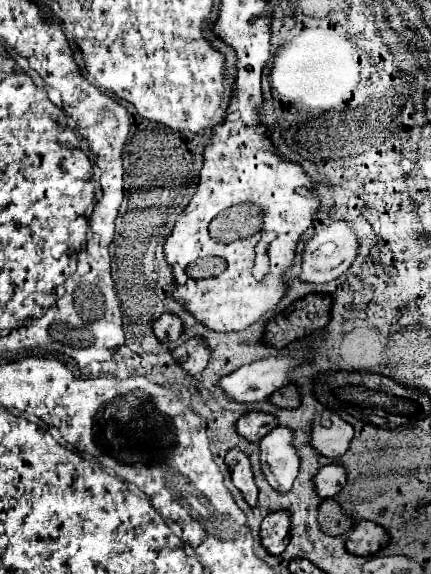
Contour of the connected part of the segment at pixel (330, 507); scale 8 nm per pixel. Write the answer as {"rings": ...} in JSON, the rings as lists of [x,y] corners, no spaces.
{"rings":[[[326,499],[320,503],[318,507],[318,523],[320,523],[320,531],[324,531],[326,535],[346,535],[354,523],[350,517],[342,515],[338,505],[332,499]]]}

